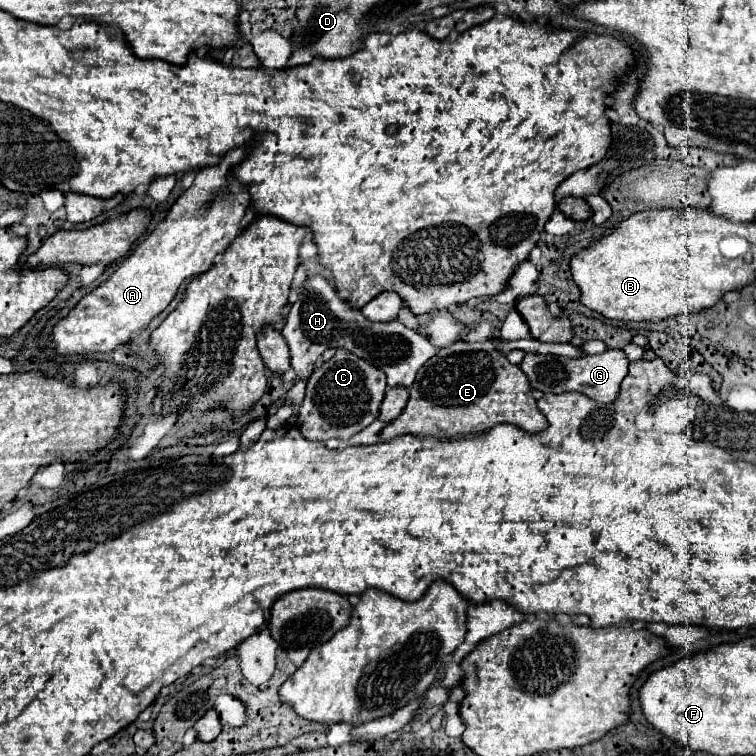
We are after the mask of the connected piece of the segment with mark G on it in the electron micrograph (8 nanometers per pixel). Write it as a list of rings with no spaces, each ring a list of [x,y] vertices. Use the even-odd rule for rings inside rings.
[[[610,349],[600,355],[586,355],[580,359],[528,353],[520,367],[526,373],[532,389],[540,393],[560,395],[568,391],[580,391],[580,393],[586,393],[590,399],[596,399],[598,403],[614,403],[618,399],[620,383],[628,375],[628,363],[630,361],[622,349]]]

